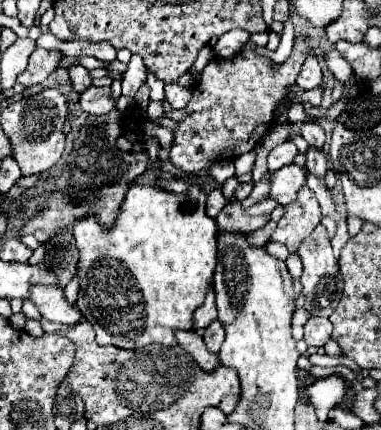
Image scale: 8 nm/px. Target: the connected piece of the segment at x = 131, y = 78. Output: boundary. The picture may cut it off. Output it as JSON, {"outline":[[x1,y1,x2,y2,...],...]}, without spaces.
{"outline":[[133,54,127,64,127,70,123,72,123,80,121,80,123,96,133,98,137,94,137,90,145,84,145,78,147,78,147,70,143,66,143,60]]}

